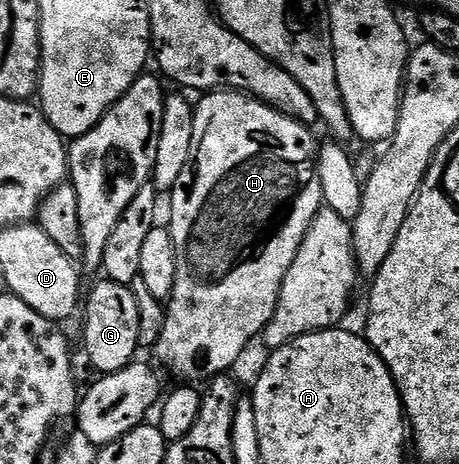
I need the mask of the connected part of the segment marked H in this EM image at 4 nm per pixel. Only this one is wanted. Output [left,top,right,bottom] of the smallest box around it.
[154,90,324,382]

